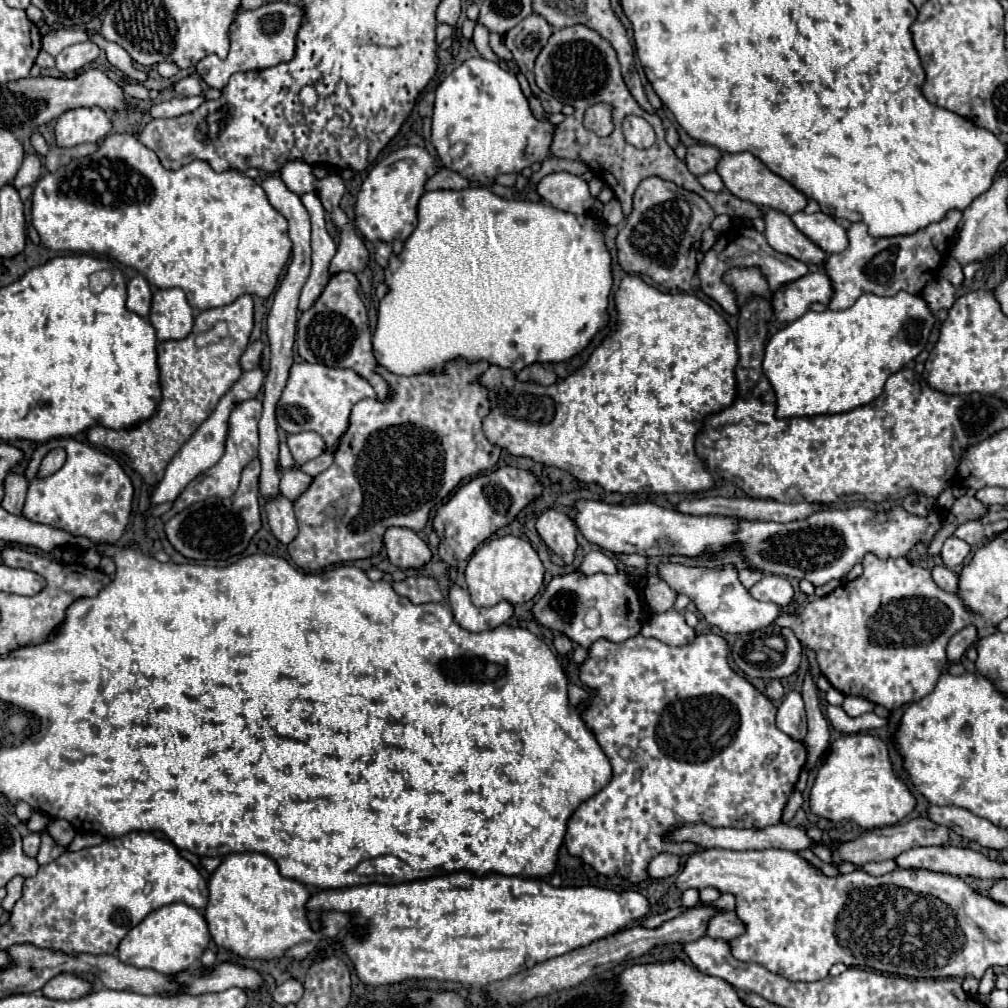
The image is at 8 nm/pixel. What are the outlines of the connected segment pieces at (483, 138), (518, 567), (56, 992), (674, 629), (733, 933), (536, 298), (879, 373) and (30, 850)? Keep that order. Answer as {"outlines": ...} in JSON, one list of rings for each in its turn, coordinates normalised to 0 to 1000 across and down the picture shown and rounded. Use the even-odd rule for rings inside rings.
{"outlines":[[[[479,57],[463,59],[447,74],[443,74],[443,78],[432,90],[428,140],[439,164],[447,170],[453,170],[455,174],[461,174],[471,184],[487,184],[495,172],[517,172],[521,166],[527,166],[531,160],[543,158],[547,152],[547,140],[551,128],[553,126],[545,118],[531,118],[525,100],[515,86],[513,76],[507,70]],[[453,140],[459,140],[463,146],[459,156],[447,158],[445,146],[449,146]]],[[[509,531],[491,533],[471,545],[461,564],[461,576],[467,588],[467,596],[473,602],[489,602],[495,596],[513,600],[527,596],[535,588],[539,580],[539,559],[533,547],[521,535]]],[[[61,965],[51,973],[47,973],[47,977],[43,979],[43,987],[49,991],[78,991],[86,987],[88,981],[90,975],[86,975],[84,971],[72,965]]],[[[664,604],[660,608],[652,608],[638,618],[640,632],[650,632],[662,640],[682,640],[689,634],[689,626],[682,620],[676,606]]],[[[709,906],[701,916],[701,930],[723,934],[737,926],[737,916],[731,912],[731,908],[725,906]]],[[[465,186],[465,188],[457,188],[457,189],[424,189],[418,199],[416,199],[416,223],[414,227],[408,231],[408,235],[402,239],[402,245],[396,253],[388,251],[386,255],[386,263],[382,265],[382,283],[386,285],[384,293],[376,299],[376,316],[374,316],[374,326],[370,330],[370,350],[372,350],[372,356],[378,364],[382,364],[384,368],[392,370],[392,372],[402,372],[402,374],[408,374],[408,372],[418,372],[418,370],[439,370],[441,368],[441,362],[449,356],[461,356],[465,360],[473,360],[473,358],[483,358],[487,362],[493,362],[493,364],[501,364],[501,366],[507,366],[509,370],[515,370],[517,366],[521,366],[523,362],[529,362],[529,360],[555,360],[555,358],[564,358],[568,352],[572,352],[576,346],[580,346],[586,336],[602,324],[602,318],[604,318],[604,291],[606,291],[606,285],[608,285],[608,271],[606,271],[606,253],[604,253],[604,247],[600,245],[600,229],[598,229],[598,223],[596,219],[588,213],[588,211],[580,211],[580,213],[568,213],[568,211],[561,211],[561,209],[555,209],[555,207],[549,207],[547,203],[539,201],[539,199],[519,199],[519,197],[497,197],[493,195],[491,191],[487,191],[483,186]]],[[[898,289],[888,295],[858,291],[842,307],[799,311],[773,326],[759,344],[757,368],[771,392],[771,414],[840,410],[868,398],[878,378],[918,346],[930,320],[918,297]]],[[[29,826],[27,830],[23,830],[23,842],[29,850],[35,850],[37,844],[39,844],[39,838],[41,838],[41,830],[39,826]]]]}

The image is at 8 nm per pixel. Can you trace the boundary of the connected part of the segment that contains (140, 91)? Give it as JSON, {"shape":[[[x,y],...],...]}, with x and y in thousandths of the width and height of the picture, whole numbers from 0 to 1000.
{"shape":[[[134,82],[134,84],[122,84],[122,88],[124,88],[124,92],[128,94],[128,96],[134,96],[134,98],[138,98],[138,100],[148,100],[148,90],[140,84],[140,82]]]}

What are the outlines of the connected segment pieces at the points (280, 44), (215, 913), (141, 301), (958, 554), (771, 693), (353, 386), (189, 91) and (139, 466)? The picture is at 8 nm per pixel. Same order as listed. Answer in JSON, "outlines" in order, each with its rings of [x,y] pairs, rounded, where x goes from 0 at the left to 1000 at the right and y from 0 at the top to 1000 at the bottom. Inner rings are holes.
{"outlines":[[[[283,1],[265,3],[251,11],[239,11],[235,13],[227,37],[229,37],[229,49],[223,61],[219,61],[215,55],[205,55],[195,64],[197,76],[213,88],[221,88],[227,80],[227,76],[235,70],[257,70],[265,66],[273,66],[277,63],[285,63],[293,57],[295,47],[295,31],[301,25],[303,9],[297,5],[289,5]]],[[[229,846],[207,870],[207,894],[201,902],[209,932],[241,951],[269,953],[287,949],[301,953],[316,938],[342,926],[348,918],[342,906],[322,906],[320,922],[311,924],[305,914],[303,896],[309,884],[293,872],[277,866],[273,854],[261,846]]],[[[136,273],[128,279],[126,289],[128,289],[126,307],[134,309],[134,311],[138,311],[140,314],[146,316],[148,309],[150,309],[150,297],[152,297],[152,289],[150,289],[148,279],[142,273]]],[[[941,533],[934,545],[934,555],[941,564],[945,564],[949,561],[955,561],[961,549],[963,549],[963,543],[957,537],[951,537],[949,533]]],[[[767,674],[767,676],[763,676],[763,680],[761,680],[761,691],[765,693],[765,695],[773,695],[773,693],[777,693],[777,689],[779,689],[779,686],[777,686],[777,680],[771,676],[771,674]]],[[[299,358],[289,364],[285,384],[275,402],[275,418],[277,424],[287,432],[299,428],[316,430],[324,439],[324,447],[332,447],[340,430],[346,426],[346,412],[350,402],[364,394],[372,394],[372,388],[368,380],[354,372],[350,366],[330,366],[324,362],[309,362]]],[[[186,74],[186,76],[172,82],[172,90],[182,94],[182,96],[188,96],[188,94],[199,94],[201,86],[199,86],[199,80],[193,74]]],[[[241,293],[229,303],[217,307],[205,307],[193,314],[189,332],[178,338],[162,338],[156,342],[156,360],[160,368],[162,396],[156,410],[132,426],[112,428],[106,424],[90,424],[86,436],[96,443],[106,443],[120,451],[124,459],[142,471],[148,481],[156,481],[162,475],[164,463],[184,441],[193,426],[209,412],[215,398],[229,386],[229,382],[241,372],[237,354],[243,350],[247,332],[251,326],[251,297]],[[215,322],[225,322],[225,332],[215,332]]]]}

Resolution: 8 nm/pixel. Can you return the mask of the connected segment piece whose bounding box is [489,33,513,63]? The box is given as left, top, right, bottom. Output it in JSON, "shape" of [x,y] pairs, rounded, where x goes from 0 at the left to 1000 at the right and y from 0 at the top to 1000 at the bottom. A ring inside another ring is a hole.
{"shape":[[[487,33],[487,35],[485,35],[485,45],[487,45],[487,49],[489,49],[497,59],[501,59],[503,63],[509,61],[507,51],[505,51],[505,49],[501,47],[501,43],[499,43],[499,35],[495,35],[495,33]]]}

